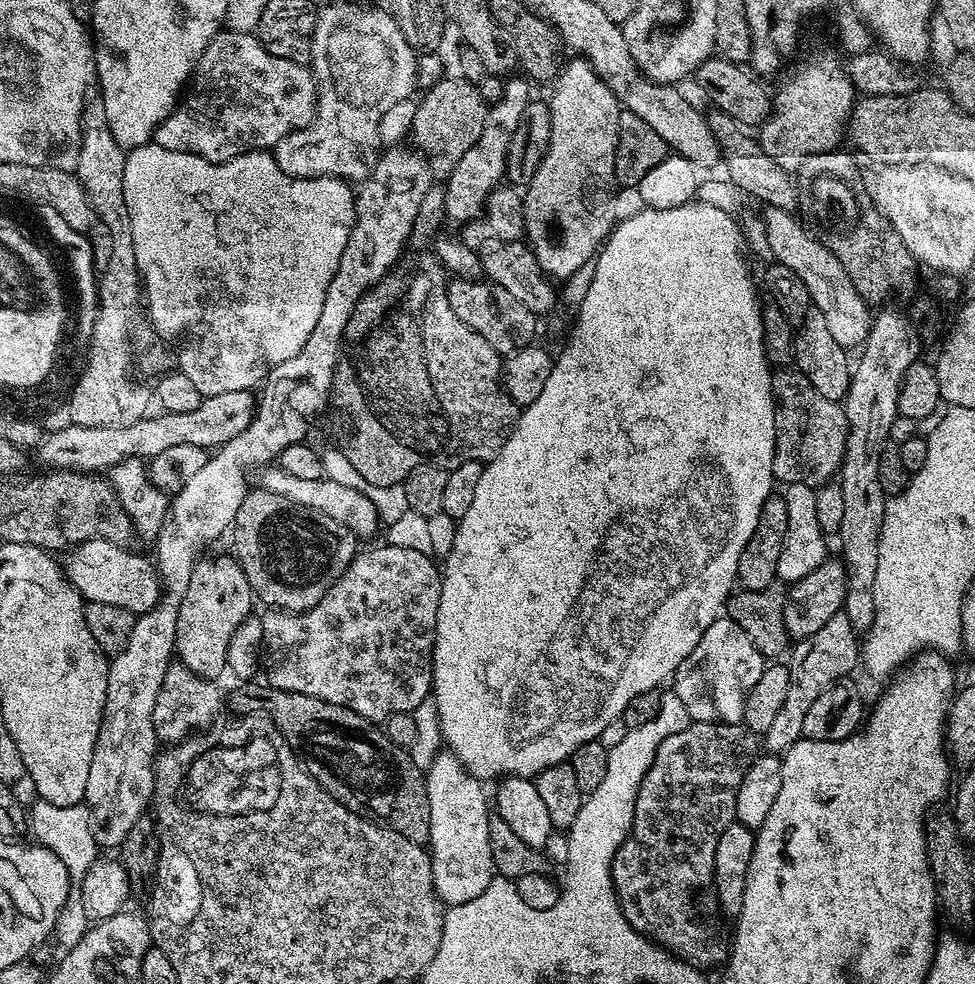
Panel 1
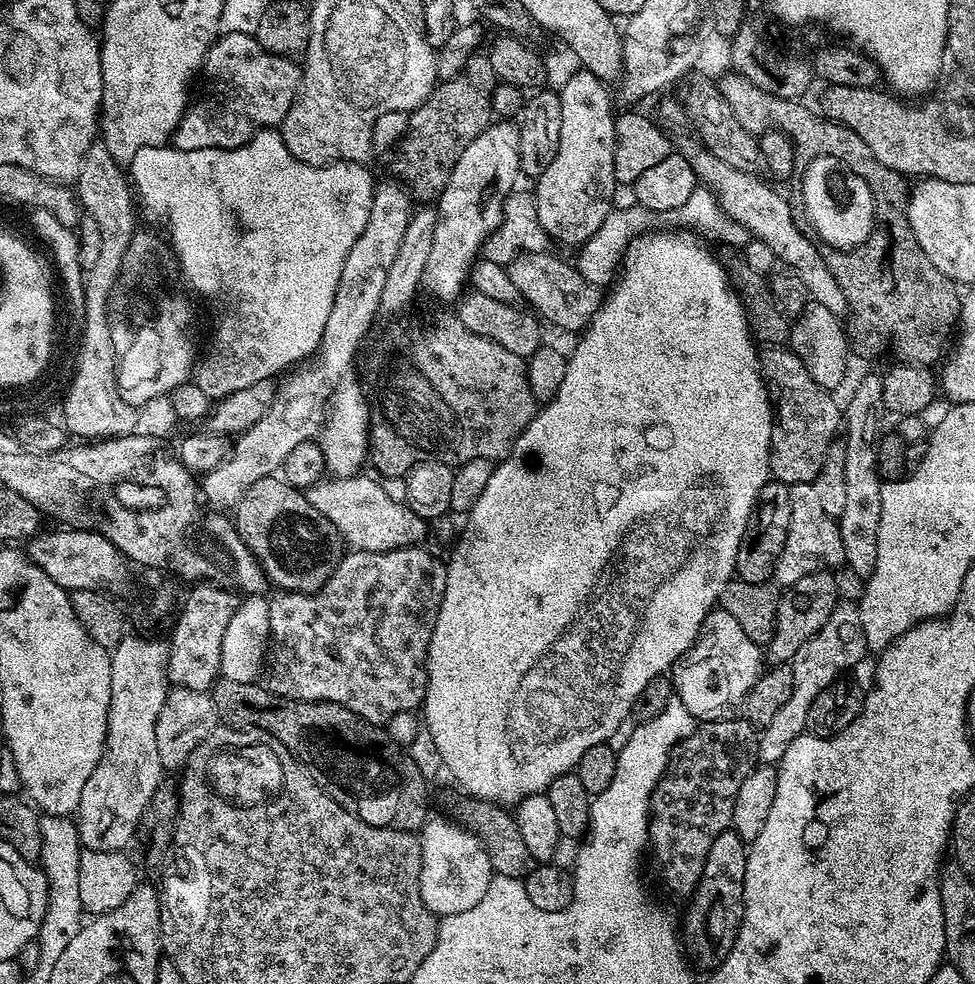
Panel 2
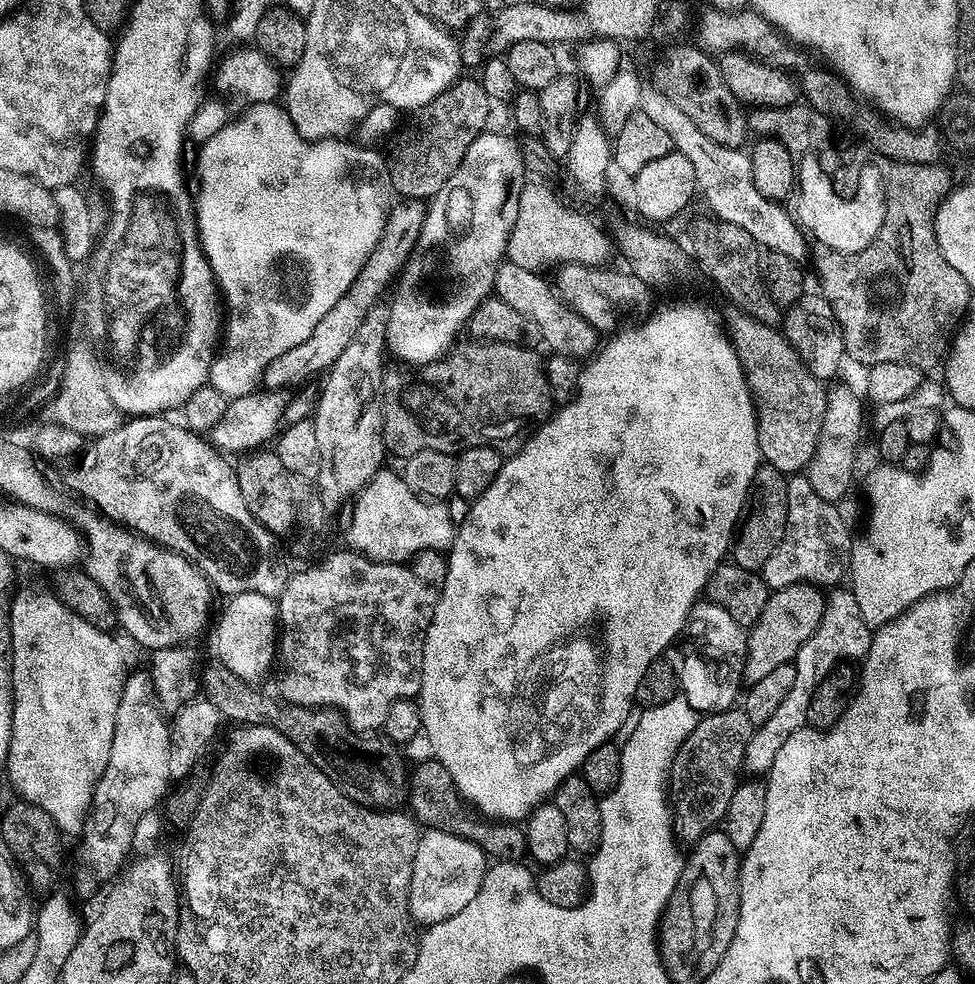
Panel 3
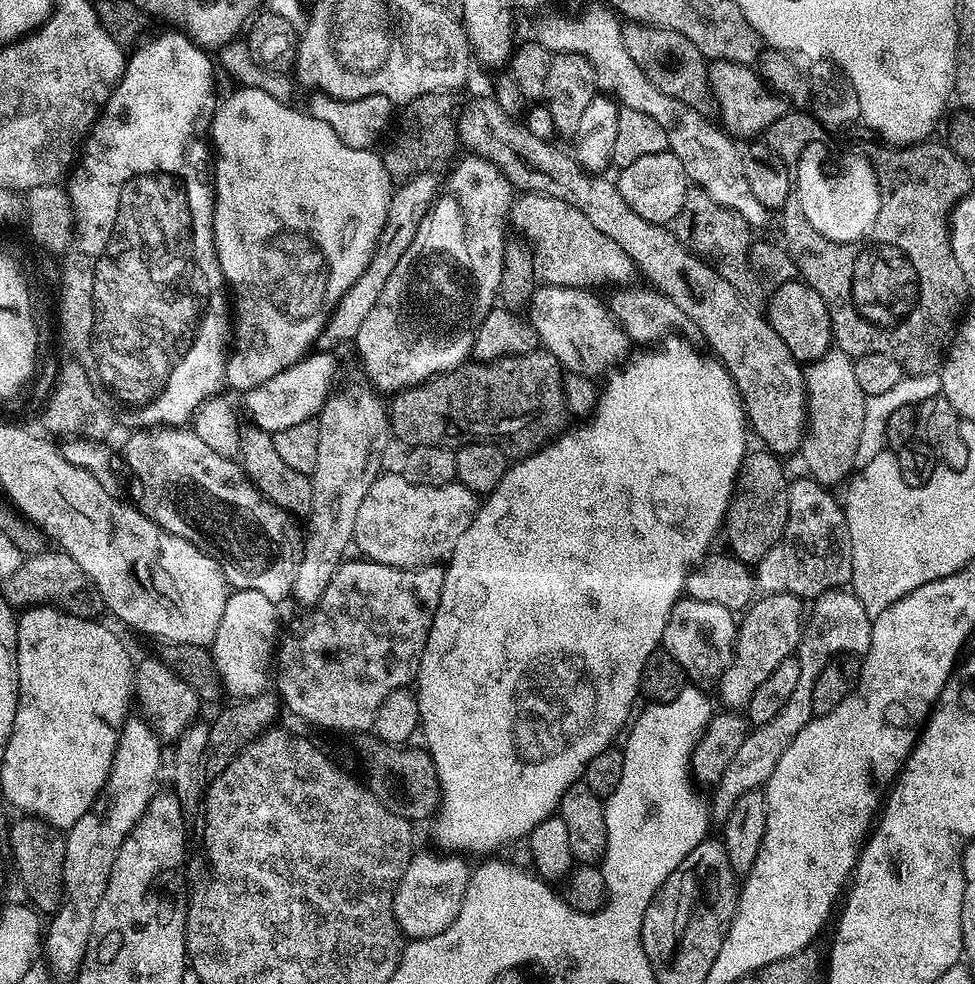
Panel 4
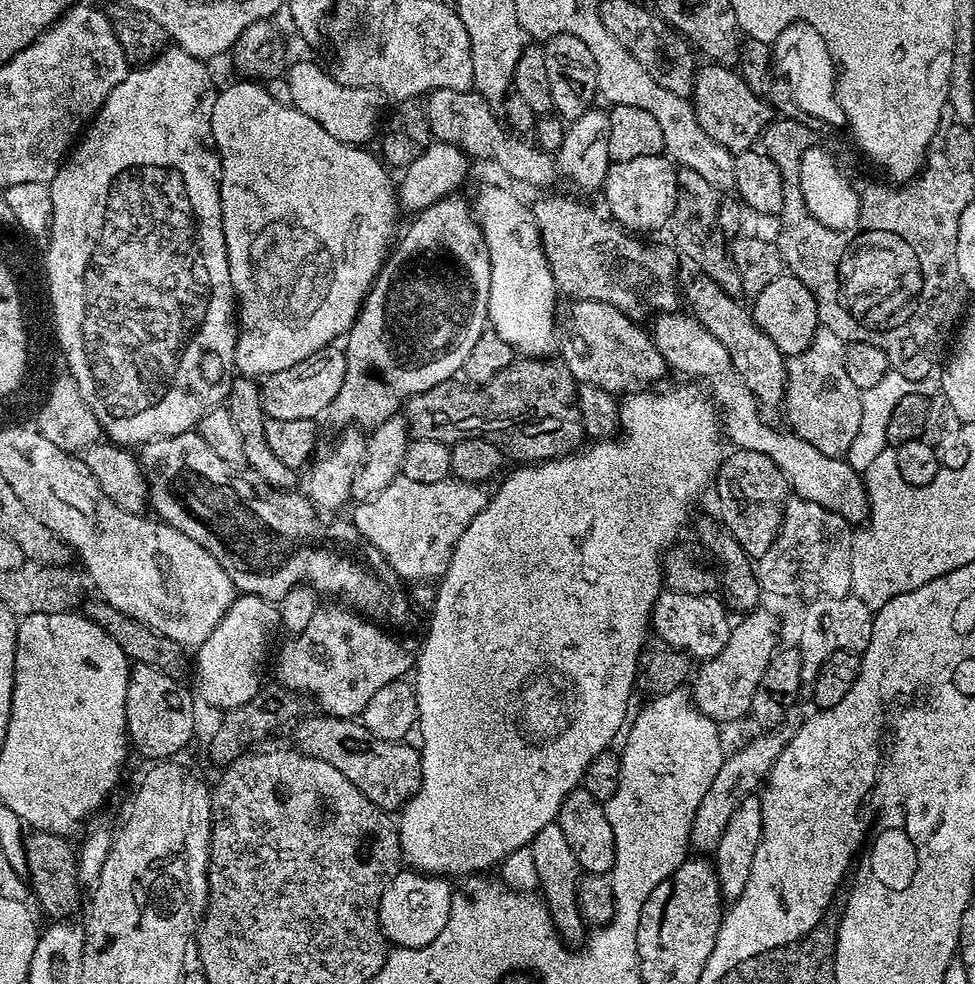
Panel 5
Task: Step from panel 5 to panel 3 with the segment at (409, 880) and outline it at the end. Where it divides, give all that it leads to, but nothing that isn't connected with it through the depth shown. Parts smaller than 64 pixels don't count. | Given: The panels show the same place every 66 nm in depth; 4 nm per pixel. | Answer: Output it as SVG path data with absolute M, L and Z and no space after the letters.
M437 828L421 831L408 891L409 916L420 926L454 918L454 914L458 914L458 910L462 910L462 906L468 905L470 898L478 894L482 878L488 873L489 867L489 857L474 842Z

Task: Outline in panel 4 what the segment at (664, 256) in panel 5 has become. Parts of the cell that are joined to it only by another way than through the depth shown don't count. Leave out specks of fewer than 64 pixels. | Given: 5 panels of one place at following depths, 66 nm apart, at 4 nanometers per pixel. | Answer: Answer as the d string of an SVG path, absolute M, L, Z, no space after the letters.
M524 194L515 201L515 216L517 226L532 239L532 267L544 284L592 290L595 284L628 286L637 279L636 266L626 250L597 230L582 210L558 198Z

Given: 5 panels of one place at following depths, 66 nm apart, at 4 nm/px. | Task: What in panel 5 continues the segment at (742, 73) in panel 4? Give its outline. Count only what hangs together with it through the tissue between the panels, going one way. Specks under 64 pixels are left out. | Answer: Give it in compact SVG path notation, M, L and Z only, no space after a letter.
M708 62L697 67L696 82L692 87L691 104L697 114L698 124L714 140L733 154L747 152L761 139L770 123L769 105L746 86L735 67Z

